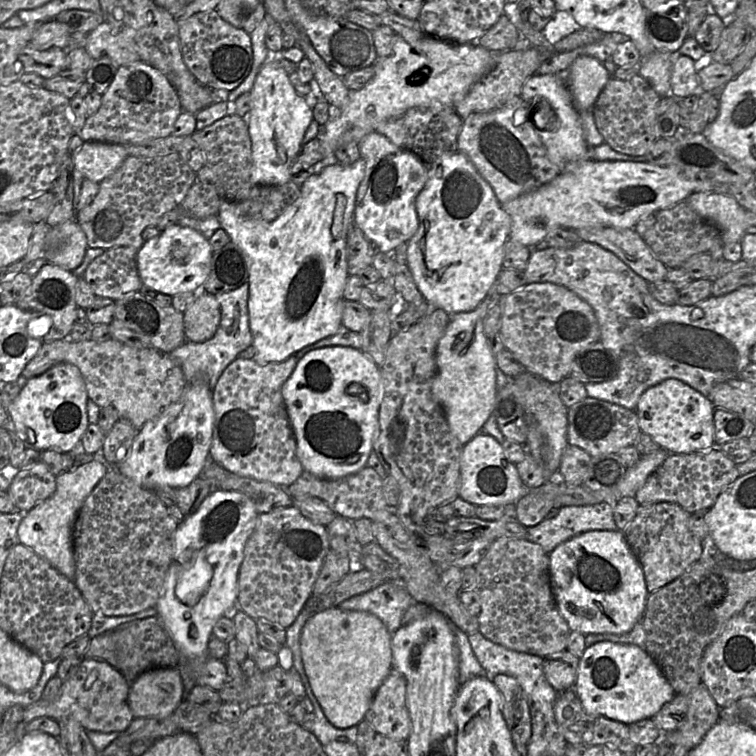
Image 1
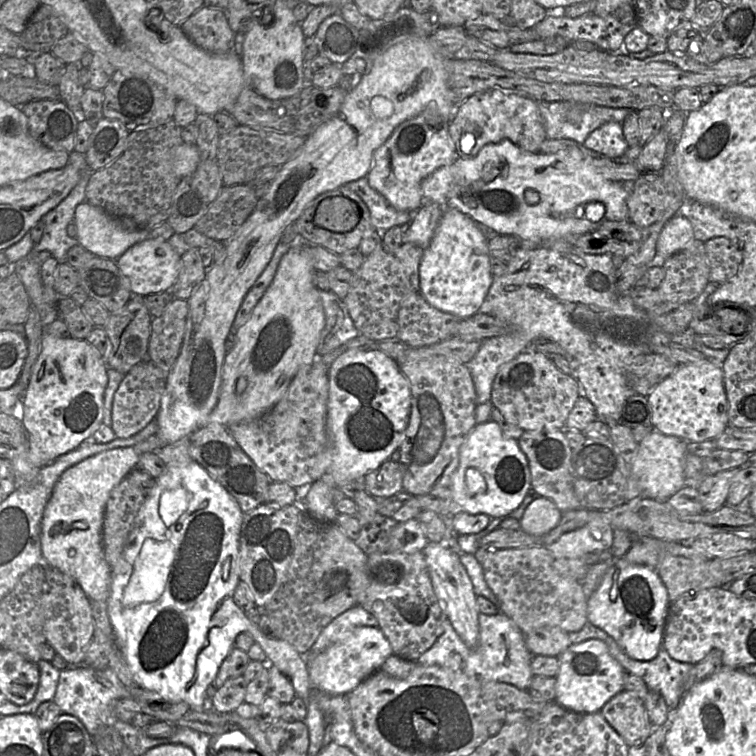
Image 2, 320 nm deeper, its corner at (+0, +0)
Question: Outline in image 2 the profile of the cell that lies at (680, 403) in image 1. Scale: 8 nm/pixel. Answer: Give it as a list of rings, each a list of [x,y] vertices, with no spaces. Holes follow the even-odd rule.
[[[706,359],[699,363],[678,365],[677,369],[662,380],[647,396],[652,409],[652,424],[656,431],[687,442],[715,440],[728,426],[729,403],[724,387],[724,374],[719,363]]]

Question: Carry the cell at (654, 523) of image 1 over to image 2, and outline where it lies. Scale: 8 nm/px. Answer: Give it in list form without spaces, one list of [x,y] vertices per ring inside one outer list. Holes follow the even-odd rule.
[[[742,467],[722,471],[703,478],[697,488],[703,512],[716,511],[726,503],[731,481],[739,472],[739,468]]]

